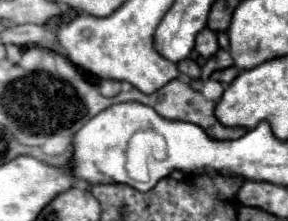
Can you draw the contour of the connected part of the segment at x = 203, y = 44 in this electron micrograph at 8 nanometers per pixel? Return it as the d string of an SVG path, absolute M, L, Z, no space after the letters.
M204 28L198 36L196 36L196 52L204 58L212 58L218 52L218 38L210 28Z

